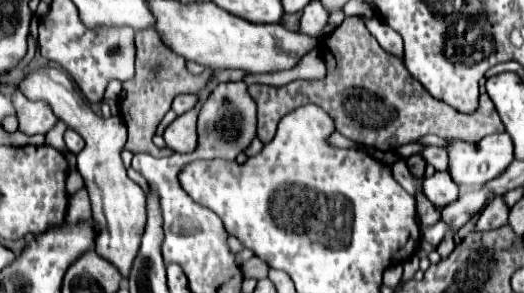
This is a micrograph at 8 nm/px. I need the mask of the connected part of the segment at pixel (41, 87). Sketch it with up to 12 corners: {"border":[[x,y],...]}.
{"border":[[45,64],[19,82],[85,140],[95,250],[129,274],[147,220],[121,162],[127,130]]}

